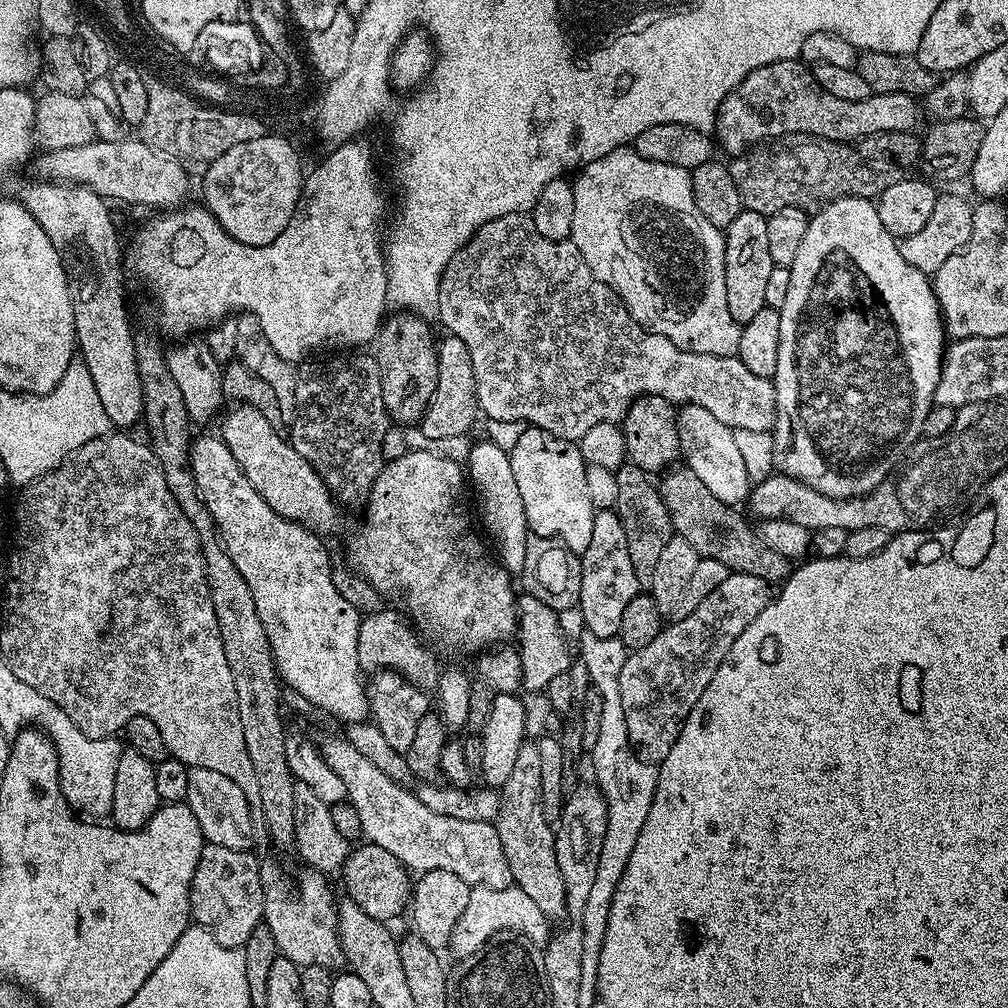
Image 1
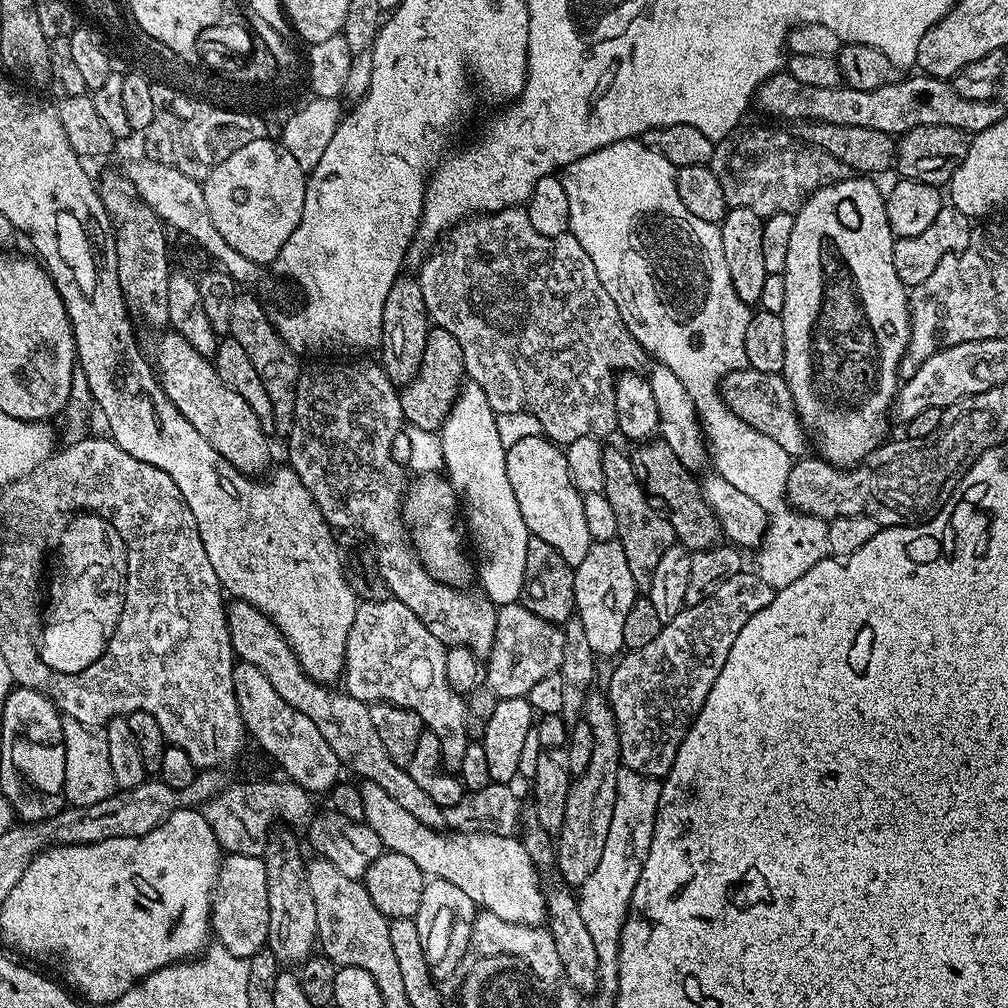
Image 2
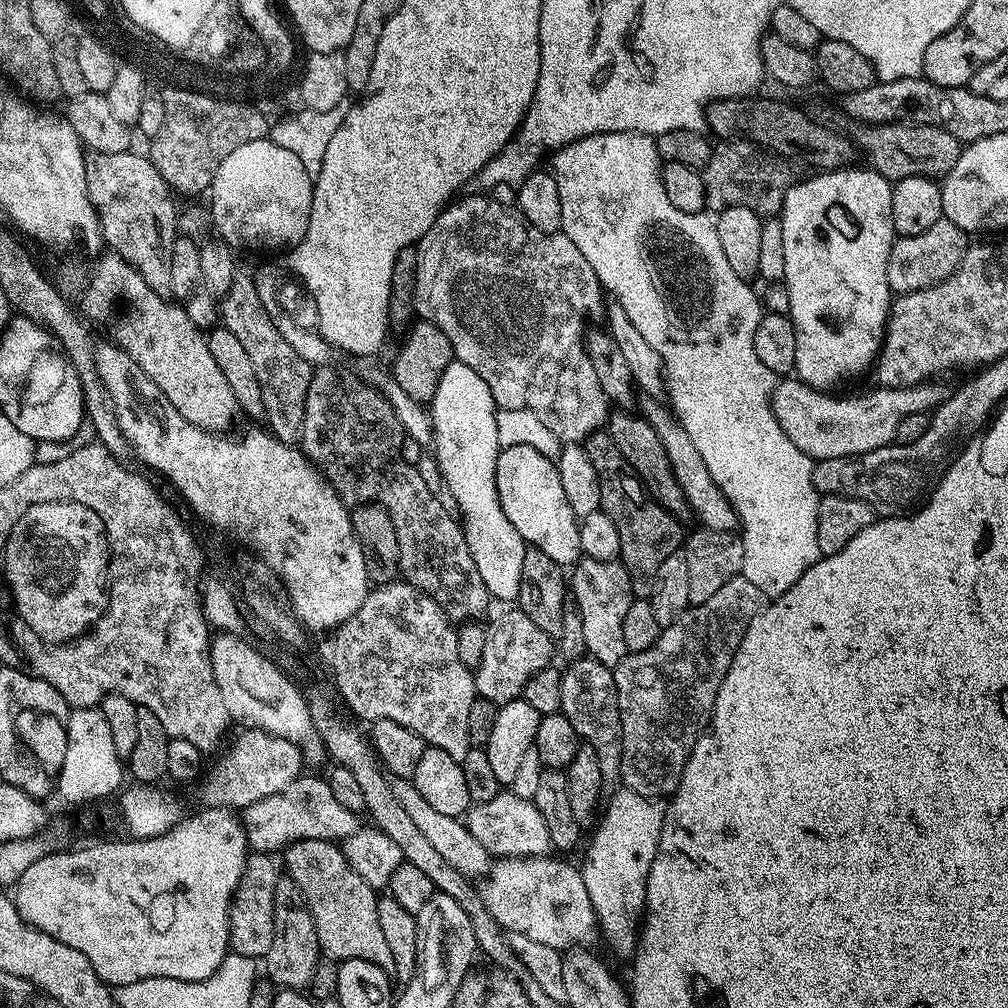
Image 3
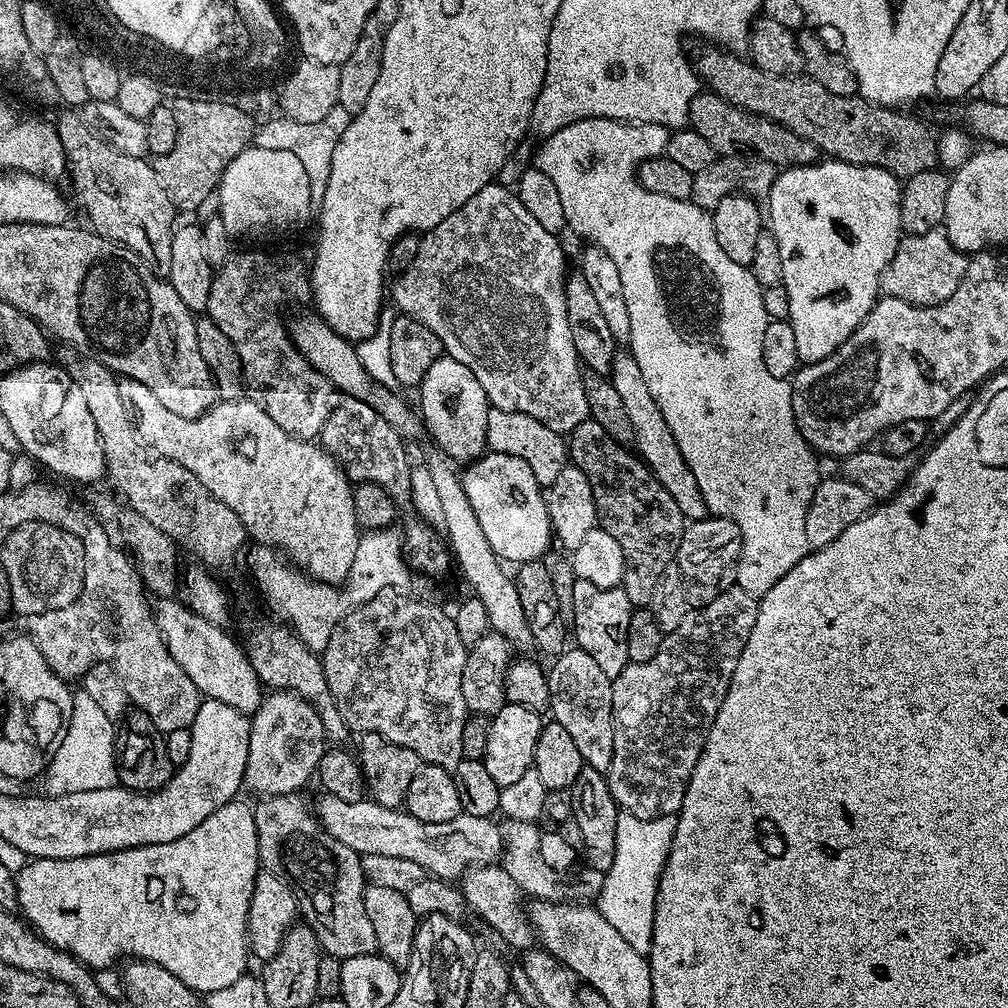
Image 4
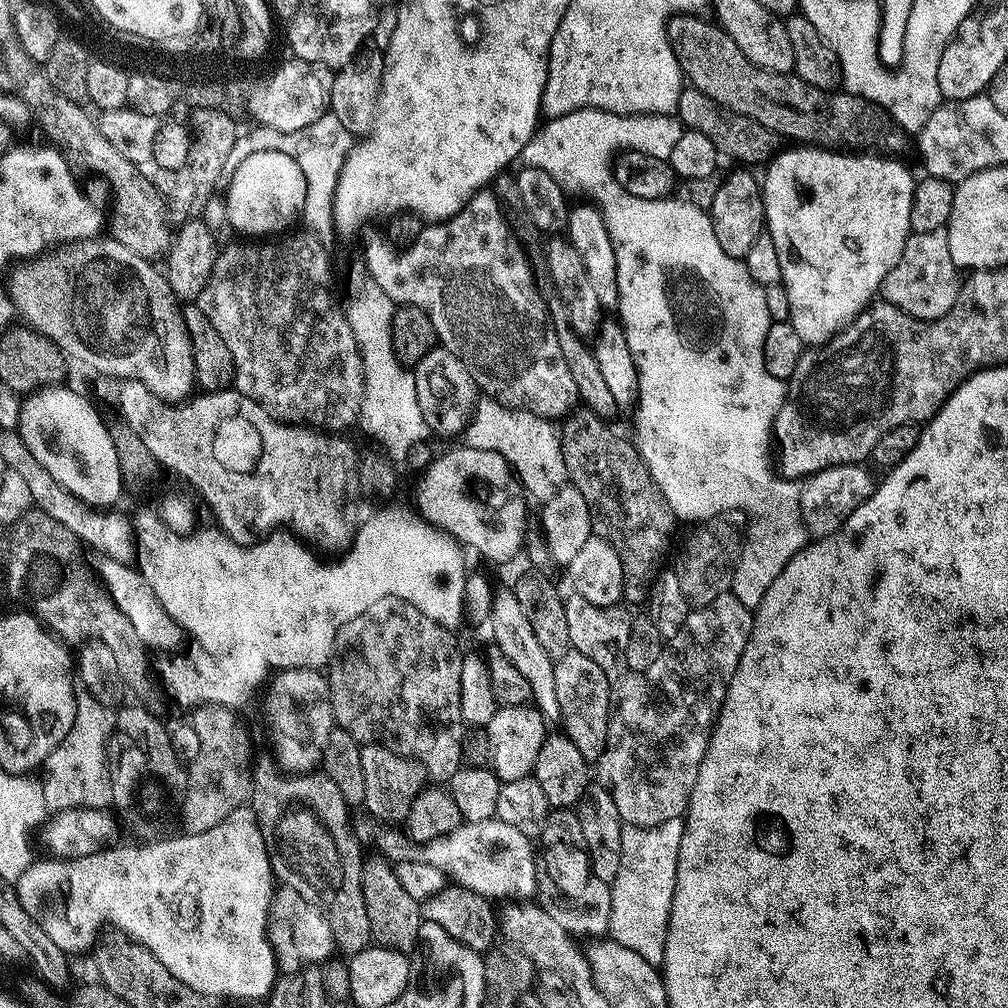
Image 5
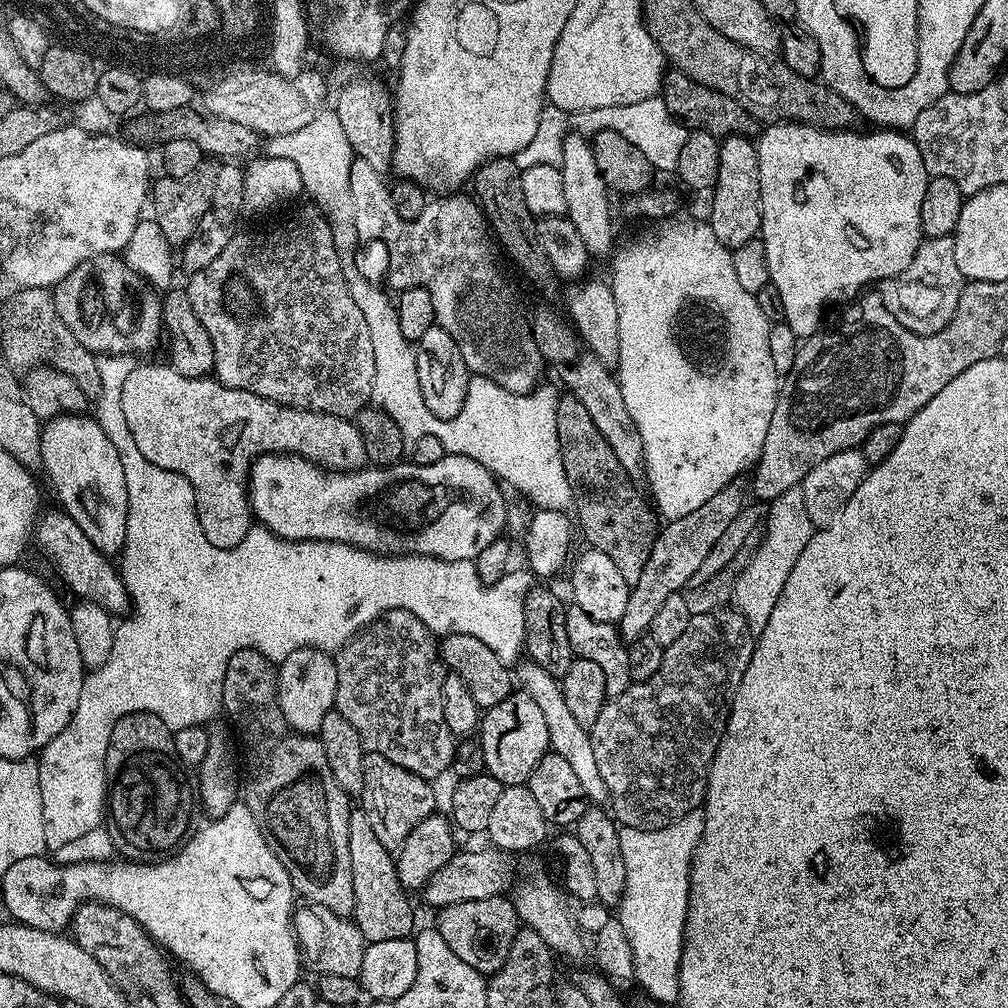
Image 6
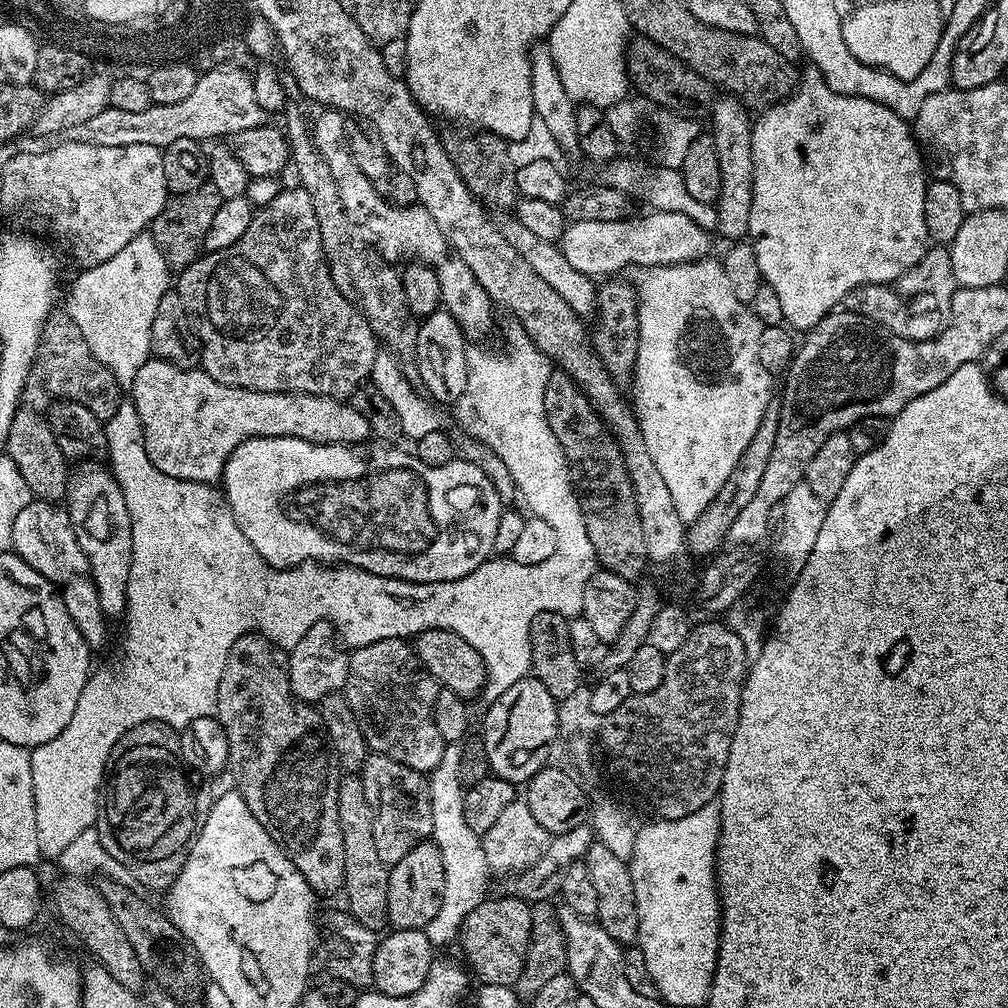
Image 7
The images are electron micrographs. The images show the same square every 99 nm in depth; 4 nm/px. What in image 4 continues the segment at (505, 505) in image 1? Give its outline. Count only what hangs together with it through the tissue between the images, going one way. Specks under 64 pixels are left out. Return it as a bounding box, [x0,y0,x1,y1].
[418,354,490,464]

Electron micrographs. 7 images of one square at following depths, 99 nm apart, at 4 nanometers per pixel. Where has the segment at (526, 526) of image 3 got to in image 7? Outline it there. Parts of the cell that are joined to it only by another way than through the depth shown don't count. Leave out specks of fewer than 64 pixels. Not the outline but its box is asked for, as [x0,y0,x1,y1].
[222,436,502,584]

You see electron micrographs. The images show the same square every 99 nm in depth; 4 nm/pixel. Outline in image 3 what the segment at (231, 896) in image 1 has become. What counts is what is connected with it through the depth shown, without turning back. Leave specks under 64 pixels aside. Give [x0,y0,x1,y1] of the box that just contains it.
[228,855,282,958]

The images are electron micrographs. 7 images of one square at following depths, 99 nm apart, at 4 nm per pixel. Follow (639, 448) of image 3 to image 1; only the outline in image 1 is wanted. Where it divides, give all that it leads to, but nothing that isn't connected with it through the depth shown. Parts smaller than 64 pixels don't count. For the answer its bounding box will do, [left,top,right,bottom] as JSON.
[658,466,793,586]

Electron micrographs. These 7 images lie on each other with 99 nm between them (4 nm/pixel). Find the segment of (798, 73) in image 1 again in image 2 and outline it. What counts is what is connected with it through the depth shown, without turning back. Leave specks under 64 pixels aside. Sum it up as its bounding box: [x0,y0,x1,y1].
[754,70,1006,137]

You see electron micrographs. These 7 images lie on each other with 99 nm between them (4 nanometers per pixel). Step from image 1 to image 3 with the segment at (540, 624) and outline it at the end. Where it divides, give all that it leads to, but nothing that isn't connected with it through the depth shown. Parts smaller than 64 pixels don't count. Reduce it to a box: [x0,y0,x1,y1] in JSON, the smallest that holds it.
[474,610,554,706]

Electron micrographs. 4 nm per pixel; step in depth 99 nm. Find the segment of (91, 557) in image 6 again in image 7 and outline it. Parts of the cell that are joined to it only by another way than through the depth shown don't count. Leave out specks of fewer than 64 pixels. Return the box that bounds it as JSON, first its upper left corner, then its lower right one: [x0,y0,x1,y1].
[11,499,88,582]

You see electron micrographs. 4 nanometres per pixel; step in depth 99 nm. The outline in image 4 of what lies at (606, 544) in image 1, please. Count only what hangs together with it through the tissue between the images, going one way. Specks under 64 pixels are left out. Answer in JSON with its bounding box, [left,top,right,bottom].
[574,579,632,678]

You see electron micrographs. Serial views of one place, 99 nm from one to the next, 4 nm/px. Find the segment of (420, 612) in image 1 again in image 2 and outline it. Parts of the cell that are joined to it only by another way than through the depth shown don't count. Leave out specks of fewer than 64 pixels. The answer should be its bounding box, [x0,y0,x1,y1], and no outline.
[402,473,474,589]

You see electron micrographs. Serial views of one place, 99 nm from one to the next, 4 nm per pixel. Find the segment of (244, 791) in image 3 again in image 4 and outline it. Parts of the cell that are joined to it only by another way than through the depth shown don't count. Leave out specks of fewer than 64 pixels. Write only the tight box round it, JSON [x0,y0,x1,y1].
[244,690,326,797]

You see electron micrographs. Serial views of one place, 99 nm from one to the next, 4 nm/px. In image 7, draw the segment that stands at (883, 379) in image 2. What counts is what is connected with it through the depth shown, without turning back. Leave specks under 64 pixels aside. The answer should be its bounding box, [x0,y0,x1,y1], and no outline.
[748,66,930,334]

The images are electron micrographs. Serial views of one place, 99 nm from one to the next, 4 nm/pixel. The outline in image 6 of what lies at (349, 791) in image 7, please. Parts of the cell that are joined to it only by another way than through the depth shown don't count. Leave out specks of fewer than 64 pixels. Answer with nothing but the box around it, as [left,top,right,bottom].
[348,807,417,942]

